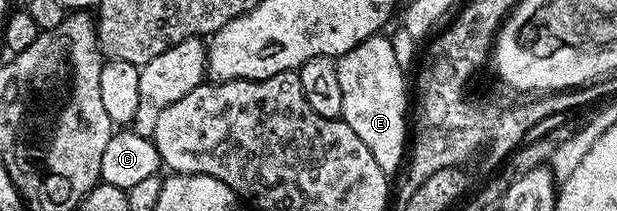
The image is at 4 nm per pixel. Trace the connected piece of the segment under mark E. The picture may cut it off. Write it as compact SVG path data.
M376 34L361 42L337 60L337 79L341 82L341 119L369 146L369 154L388 174L402 169L409 148L409 80L403 77L395 48Z

